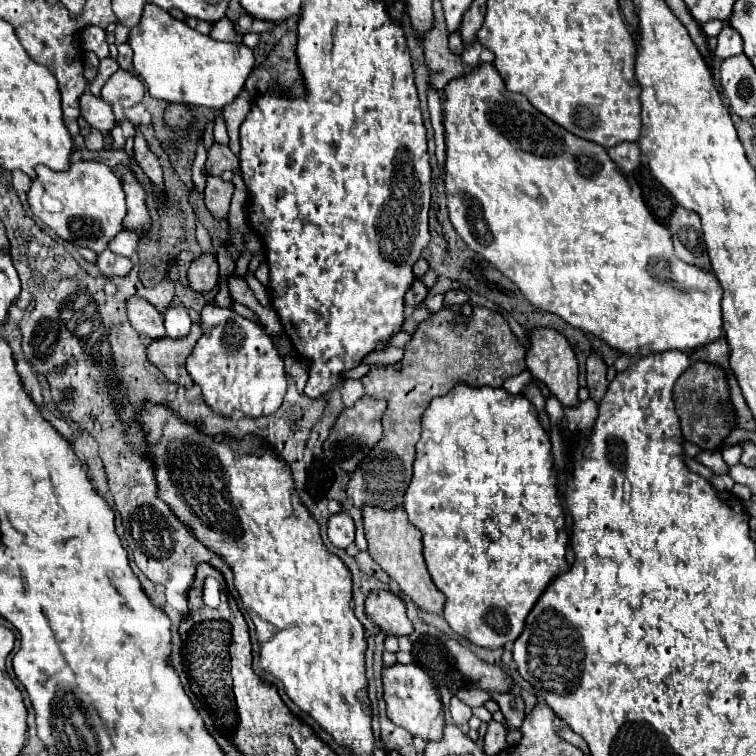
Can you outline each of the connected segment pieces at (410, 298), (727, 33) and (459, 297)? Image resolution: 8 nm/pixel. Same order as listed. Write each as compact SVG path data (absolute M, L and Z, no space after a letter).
M415 280L413 286L411 286L411 290L405 294L405 302L407 302L407 306L415 308L415 306L423 304L425 296L427 296L427 286L421 280Z
M729 24L723 26L721 34L717 36L717 50L715 50L715 56L719 60L725 60L729 56L735 56L735 54L741 54L743 52L743 40L739 36L739 32L735 28L731 28Z
M449 290L449 292L445 294L443 304L445 304L445 306L453 306L453 304L465 304L467 300L469 300L469 296L467 296L463 290Z

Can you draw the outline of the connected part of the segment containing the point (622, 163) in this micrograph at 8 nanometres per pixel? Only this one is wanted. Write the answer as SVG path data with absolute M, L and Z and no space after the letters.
M621 142L617 146L613 146L611 150L607 150L611 160L619 166L621 172L625 174L631 174L637 166L639 166L639 158L641 158L641 150L637 144L627 144L627 142Z

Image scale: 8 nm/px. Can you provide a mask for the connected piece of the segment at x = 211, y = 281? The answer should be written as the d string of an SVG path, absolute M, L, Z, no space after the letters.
M201 254L189 268L189 284L197 292L211 290L219 280L219 264L215 254Z

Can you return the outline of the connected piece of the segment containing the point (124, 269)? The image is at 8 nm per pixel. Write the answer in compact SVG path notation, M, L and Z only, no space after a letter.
M105 250L103 254L99 254L97 266L105 276L127 276L133 270L133 260L119 256L111 250Z

